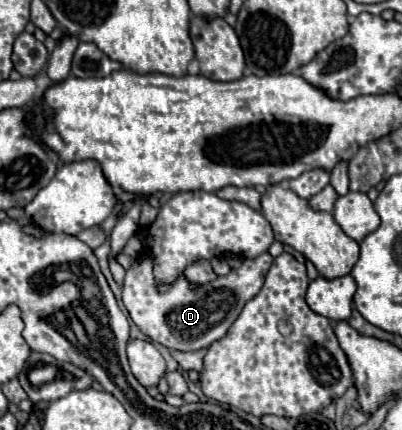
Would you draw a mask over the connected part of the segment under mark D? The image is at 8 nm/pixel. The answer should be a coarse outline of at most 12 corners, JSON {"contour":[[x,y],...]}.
{"contour":[[269,252],[159,292],[149,256],[125,274],[131,320],[171,350],[223,338],[261,290]]}

